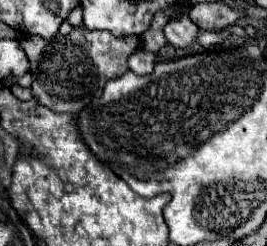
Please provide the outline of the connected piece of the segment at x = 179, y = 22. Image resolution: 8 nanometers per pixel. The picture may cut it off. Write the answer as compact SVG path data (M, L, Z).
M179 17L165 25L165 37L175 47L191 45L199 35L199 27L189 17Z

